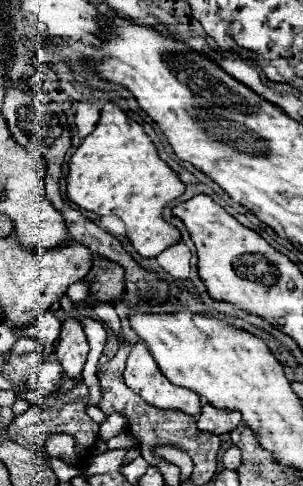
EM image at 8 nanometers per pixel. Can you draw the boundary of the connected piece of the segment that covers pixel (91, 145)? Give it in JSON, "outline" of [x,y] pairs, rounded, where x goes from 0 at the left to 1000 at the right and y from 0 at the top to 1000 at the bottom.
{"outline":[[[343,214],[317,263],[231,325],[218,362],[224,412],[290,436],[389,444],[416,465],[416,486],[442,514],[475,531],[515,531],[554,506],[594,498],[594,477],[535,449],[535,432],[601,395],[607,379],[521,325],[475,263],[436,251],[383,214]]]}

